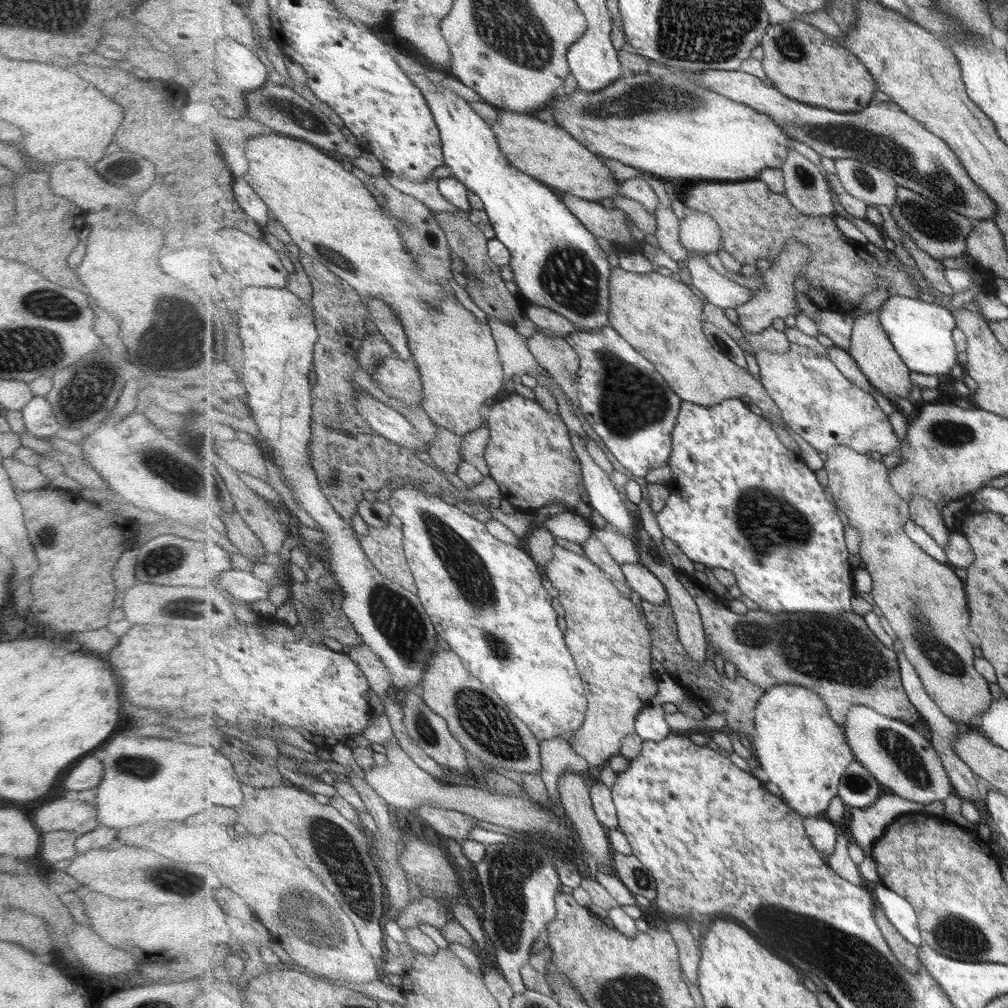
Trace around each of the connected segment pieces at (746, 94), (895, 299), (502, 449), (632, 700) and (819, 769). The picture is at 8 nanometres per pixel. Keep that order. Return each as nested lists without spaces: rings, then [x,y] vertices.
[[[670,70],[665,75],[655,76],[651,73],[639,74],[633,78],[625,78],[615,80],[611,86],[607,86],[600,91],[589,93],[577,88],[570,95],[558,94],[549,102],[550,110],[554,120],[563,127],[569,134],[574,135],[579,142],[583,143],[589,150],[594,151],[596,155],[611,160],[618,160],[627,166],[644,171],[647,174],[652,174],[656,178],[705,178],[705,180],[713,180],[713,182],[741,182],[750,181],[758,178],[758,174],[765,169],[781,169],[785,165],[787,155],[793,149],[793,140],[802,142],[814,149],[819,155],[827,158],[835,159],[855,159],[867,164],[872,164],[875,168],[880,168],[894,176],[895,182],[900,187],[905,187],[925,198],[930,198],[933,202],[939,203],[941,206],[954,210],[955,212],[966,215],[967,218],[978,221],[992,220],[998,214],[997,203],[985,192],[967,172],[966,166],[960,161],[958,154],[951,150],[951,147],[939,135],[933,134],[927,130],[917,118],[913,118],[907,114],[902,108],[893,101],[881,102],[877,98],[871,101],[871,104],[858,113],[839,113],[838,111],[829,110],[826,107],[815,107],[803,104],[803,102],[795,102],[795,99],[789,98],[787,95],[781,94],[771,84],[763,82],[763,79],[755,75],[743,71],[728,71],[728,70],[706,70],[698,73],[689,73],[685,70],[673,71]]]
[[[895,295],[890,296],[881,307],[881,320],[887,336],[912,372],[945,376],[951,374],[951,370],[959,365],[958,347],[954,340],[957,324],[949,309],[939,304]]]
[[[517,393],[499,403],[490,404],[490,415],[487,425],[491,431],[491,438],[485,449],[485,458],[490,468],[490,475],[497,481],[501,492],[511,505],[517,510],[543,508],[555,502],[564,503],[565,512],[580,514],[588,521],[593,514],[591,499],[586,483],[583,480],[582,463],[571,442],[570,429],[560,414],[549,414],[543,410],[536,400],[525,399]]]
[[[561,546],[554,552],[553,560],[542,569],[560,590],[558,599],[569,626],[565,631],[567,646],[579,662],[589,700],[586,721],[570,744],[590,766],[604,766],[620,755],[623,739],[636,733],[638,714],[659,692],[661,678],[653,670],[653,634],[644,611],[623,596],[602,568]]]
[[[780,684],[765,691],[759,699],[756,727],[750,739],[752,754],[760,768],[766,772],[769,781],[779,788],[790,808],[805,820],[824,816],[831,800],[839,797],[839,786],[848,766],[856,761],[854,751],[847,742],[845,729],[834,721],[824,697],[798,684]]]

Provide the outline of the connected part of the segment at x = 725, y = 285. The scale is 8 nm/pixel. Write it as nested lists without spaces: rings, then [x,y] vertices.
[[[701,257],[687,258],[685,262],[692,276],[692,284],[706,297],[711,305],[721,309],[731,308],[736,310],[739,306],[747,304],[749,300],[753,300],[755,293],[752,290],[721,276]]]

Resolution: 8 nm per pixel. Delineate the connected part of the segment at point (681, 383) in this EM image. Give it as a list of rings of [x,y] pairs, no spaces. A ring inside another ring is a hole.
[[[619,267],[612,269],[610,294],[609,324],[657,366],[682,401],[713,407],[727,399],[746,396],[770,423],[787,428],[782,411],[762,381],[757,380],[747,368],[735,364],[726,352],[715,349],[709,343],[703,329],[705,304],[687,284],[659,272],[636,274]]]

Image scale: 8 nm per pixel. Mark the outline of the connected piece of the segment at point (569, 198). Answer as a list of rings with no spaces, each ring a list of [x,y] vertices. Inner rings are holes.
[[[565,195],[565,203],[571,212],[604,244],[607,242],[619,242],[630,246],[633,250],[634,244],[645,241],[636,241],[625,220],[630,220],[624,210],[620,208],[605,209],[601,203],[591,202],[575,195]]]

